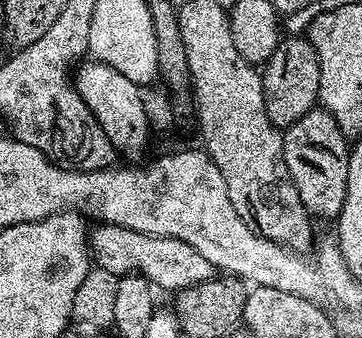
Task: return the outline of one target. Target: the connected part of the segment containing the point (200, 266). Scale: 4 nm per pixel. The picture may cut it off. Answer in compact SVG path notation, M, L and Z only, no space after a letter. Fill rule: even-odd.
M97 224L88 235L89 253L98 267L118 276L142 274L158 291L185 290L211 277L209 261L191 244L167 236L155 236L147 232L135 232L131 228Z

